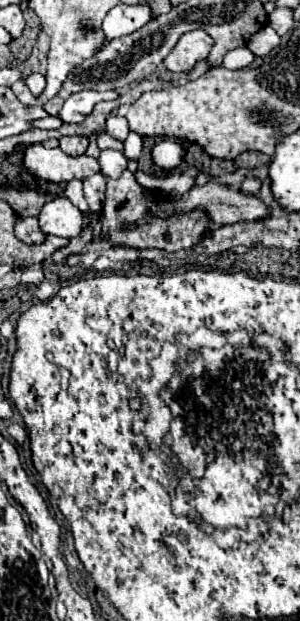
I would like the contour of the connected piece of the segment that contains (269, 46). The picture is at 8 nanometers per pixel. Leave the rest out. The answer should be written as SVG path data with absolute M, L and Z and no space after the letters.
M264 26L262 30L258 30L258 34L254 34L250 38L250 42L246 44L246 48L254 54L254 56L266 56L270 54L276 46L280 44L280 36L270 28L270 26Z

